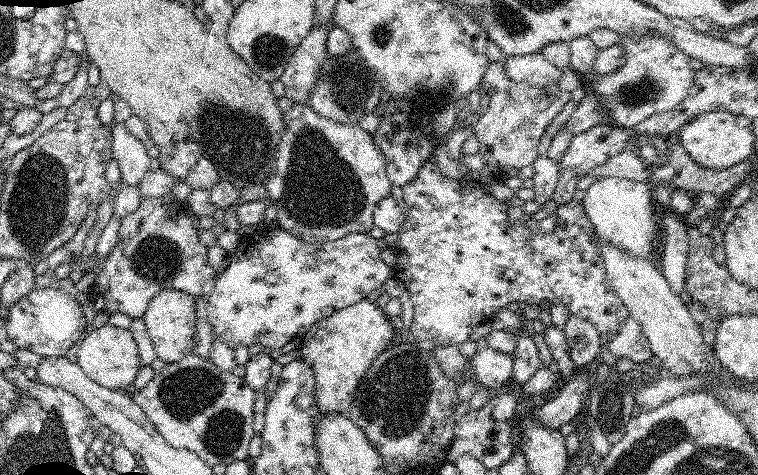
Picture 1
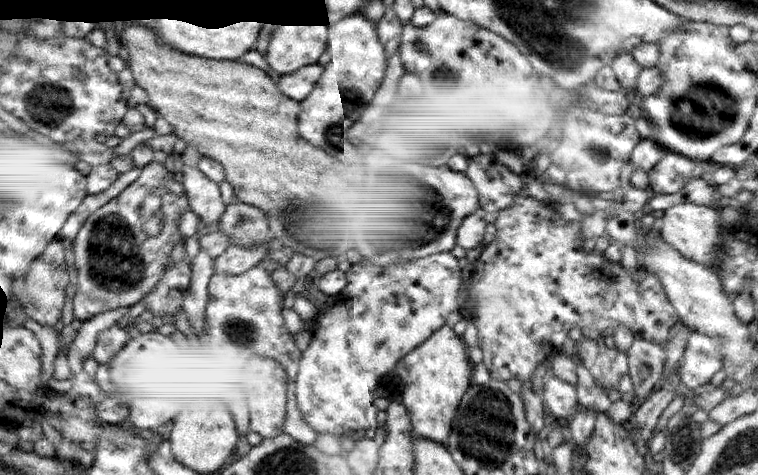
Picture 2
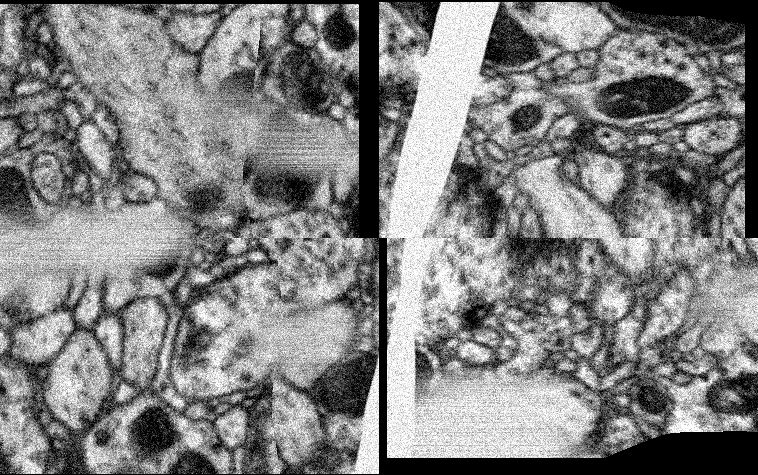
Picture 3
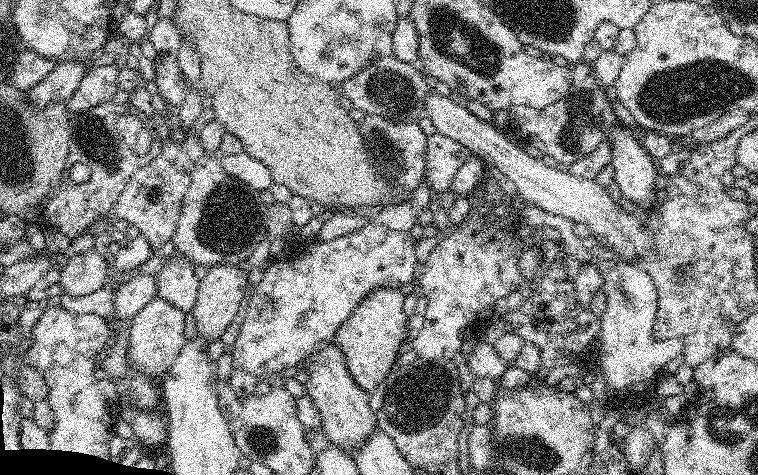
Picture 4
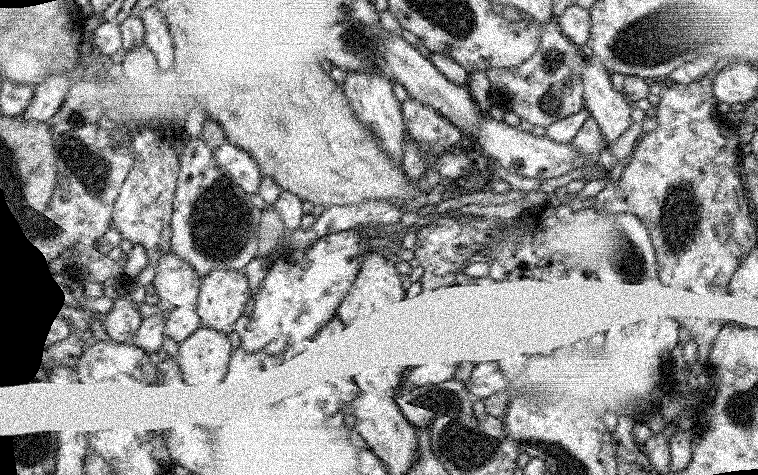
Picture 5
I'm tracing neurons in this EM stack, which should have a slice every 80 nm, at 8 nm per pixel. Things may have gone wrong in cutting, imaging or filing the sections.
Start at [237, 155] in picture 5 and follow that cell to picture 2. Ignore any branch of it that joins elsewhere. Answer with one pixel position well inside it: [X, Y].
[236, 260]

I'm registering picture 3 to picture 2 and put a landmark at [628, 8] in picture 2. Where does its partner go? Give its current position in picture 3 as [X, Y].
[579, 16]

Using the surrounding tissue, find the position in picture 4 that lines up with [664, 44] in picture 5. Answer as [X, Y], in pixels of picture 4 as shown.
[689, 100]

